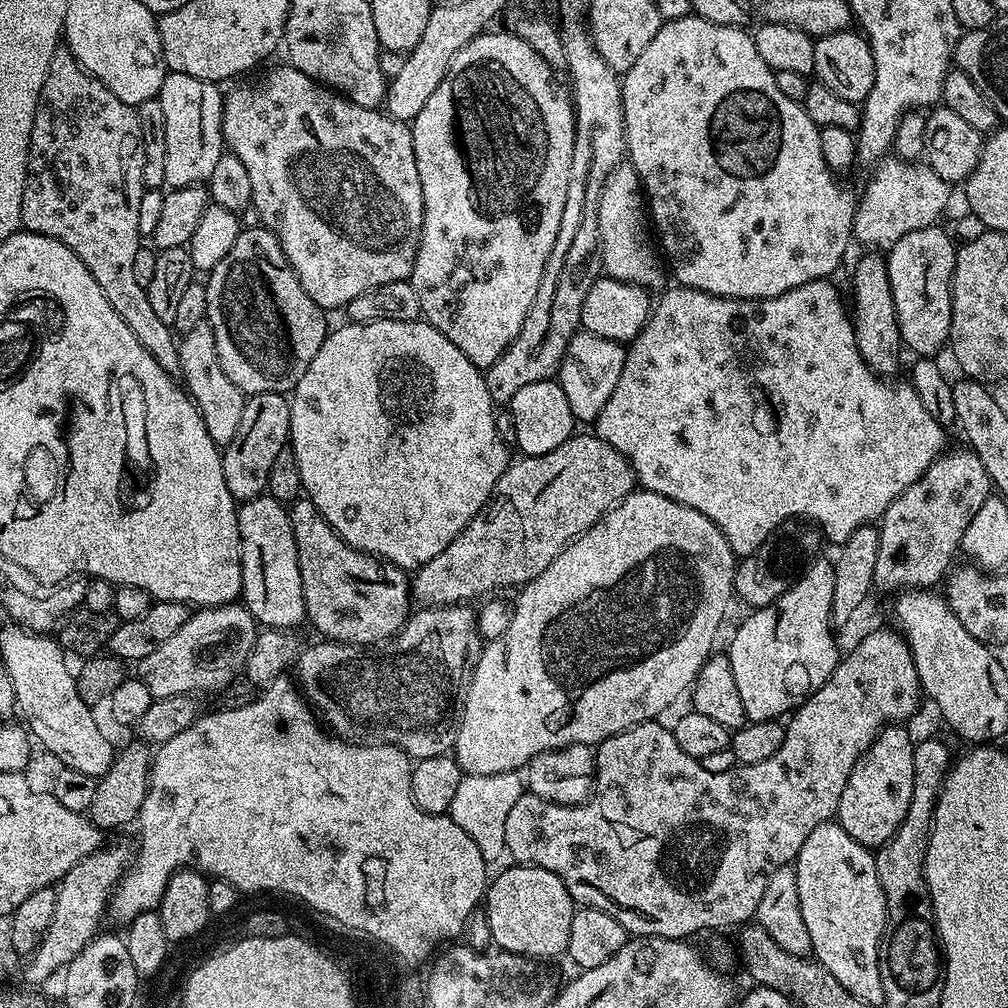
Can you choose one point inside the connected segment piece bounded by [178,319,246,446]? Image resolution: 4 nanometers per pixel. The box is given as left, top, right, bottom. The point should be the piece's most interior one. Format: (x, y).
(220, 403)

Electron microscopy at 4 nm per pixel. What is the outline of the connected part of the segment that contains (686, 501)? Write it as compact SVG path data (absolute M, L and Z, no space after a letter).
M828 278L806 282L794 290L786 290L786 294L765 300L735 300L683 286L669 287L663 293L665 296L655 301L644 329L627 345L625 366L619 375L618 384L594 421L595 435L628 459L637 485L643 491L668 496L674 502L682 502L682 506L698 510L698 514L706 514L706 518L710 518L710 522L722 530L726 542L730 542L737 557L752 555L759 548L765 547L769 543L768 535L791 516L801 516L804 522L819 526L829 545L843 544L854 530L879 521L885 510L911 484L918 482L945 451L945 425L930 418L914 386L905 381L903 384L900 378L891 380L877 376L870 370L870 366L866 366L856 345L852 316L846 311L845 301L844 304L840 301L840 292L832 282Z

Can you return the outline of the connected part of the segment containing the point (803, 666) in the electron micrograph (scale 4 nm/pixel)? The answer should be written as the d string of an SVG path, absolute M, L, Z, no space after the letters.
M813 559L813 564L801 574L800 577L793 579L777 601L765 608L758 608L749 611L749 616L740 624L740 629L732 636L726 648L726 654L730 658L730 670L734 670L734 682L738 686L738 694L742 697L742 707L745 708L748 719L751 722L762 722L763 720L780 720L796 711L813 692L817 692L832 676L832 671L836 669L838 655L836 656L836 640L832 637L834 625L832 622L832 603L834 602L834 570L832 569L833 561Z

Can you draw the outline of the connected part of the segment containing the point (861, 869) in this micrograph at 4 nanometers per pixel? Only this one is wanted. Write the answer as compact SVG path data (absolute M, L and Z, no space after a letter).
M829 822L810 830L802 850L798 850L794 867L798 876L798 906L810 933L812 956L854 998L869 1006L883 1005L880 949L890 917L875 855L854 842L838 822Z

